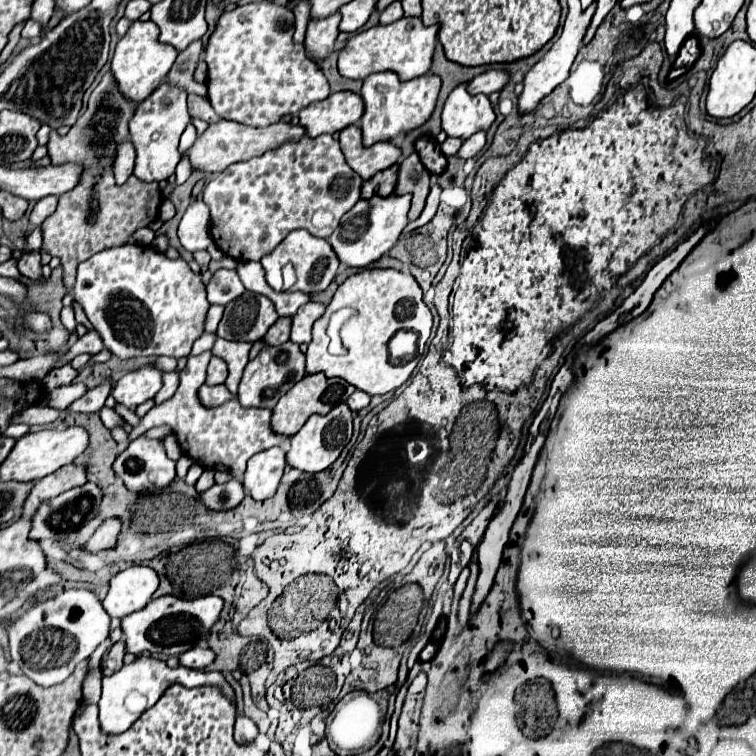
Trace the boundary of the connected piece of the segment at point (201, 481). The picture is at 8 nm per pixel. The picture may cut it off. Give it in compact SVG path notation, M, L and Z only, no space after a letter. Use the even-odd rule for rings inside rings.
M205 469L201 477L198 479L195 488L198 493L204 492L205 490L211 488L215 484L214 480L214 470Z

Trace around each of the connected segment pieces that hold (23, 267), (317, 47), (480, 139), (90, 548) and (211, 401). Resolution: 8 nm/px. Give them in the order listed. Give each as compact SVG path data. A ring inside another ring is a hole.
M31 252L31 254L23 254L19 260L19 272L21 276L29 278L31 282L41 282L41 256L39 252Z
M339 12L321 20L313 20L313 18L309 20L305 48L311 58L327 58L333 52L335 38L339 34L339 22L341 22Z
M477 132L463 142L463 146L457 152L457 158L463 158L463 160L473 158L477 152L481 152L483 146L485 146L485 132Z
M109 518L109 520L105 520L105 522L95 530L95 534L89 538L89 542L83 546L83 550L85 550L85 552L101 552L101 550L105 550L105 548L115 546L117 536L119 536L119 530L121 530L119 518Z
M203 384L199 388L199 402L205 406L205 408L211 408L211 406L221 406L223 402L227 400L233 400L235 396L225 388L225 384L219 384L219 386L207 386Z

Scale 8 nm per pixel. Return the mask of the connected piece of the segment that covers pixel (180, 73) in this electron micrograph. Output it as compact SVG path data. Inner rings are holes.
M195 40L193 44L189 44L189 48L185 48L185 52L179 52L177 60L175 60L173 68L171 68L169 78L171 78L171 84L175 84L179 88L185 88L187 92L205 96L207 94L205 84L199 84L199 82L193 80L193 72L197 68L197 60L199 60L201 50L203 50L203 42Z

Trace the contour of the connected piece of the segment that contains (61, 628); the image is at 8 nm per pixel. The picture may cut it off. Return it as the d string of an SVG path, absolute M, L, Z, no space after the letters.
M69 588L63 594L57 594L55 598L49 598L45 602L39 602L25 610L21 616L5 624L5 630L9 634L9 652L11 660L21 666L21 674L31 678L35 684L41 686L55 686L61 684L73 668L91 656L91 652L109 636L109 614L103 610L101 600L85 590L85 588Z

